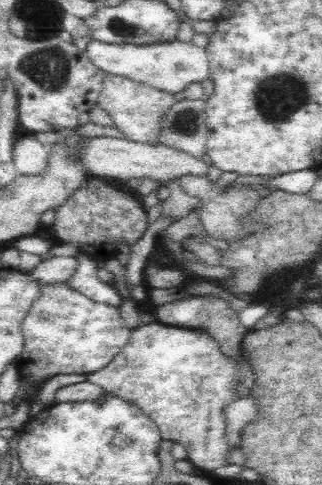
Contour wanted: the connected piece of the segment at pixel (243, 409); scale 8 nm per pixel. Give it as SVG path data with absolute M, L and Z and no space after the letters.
M245 394L223 407L222 413L226 422L224 435L230 446L240 446L242 428L247 422L251 422L251 418L255 418L255 412L257 404L250 394Z

